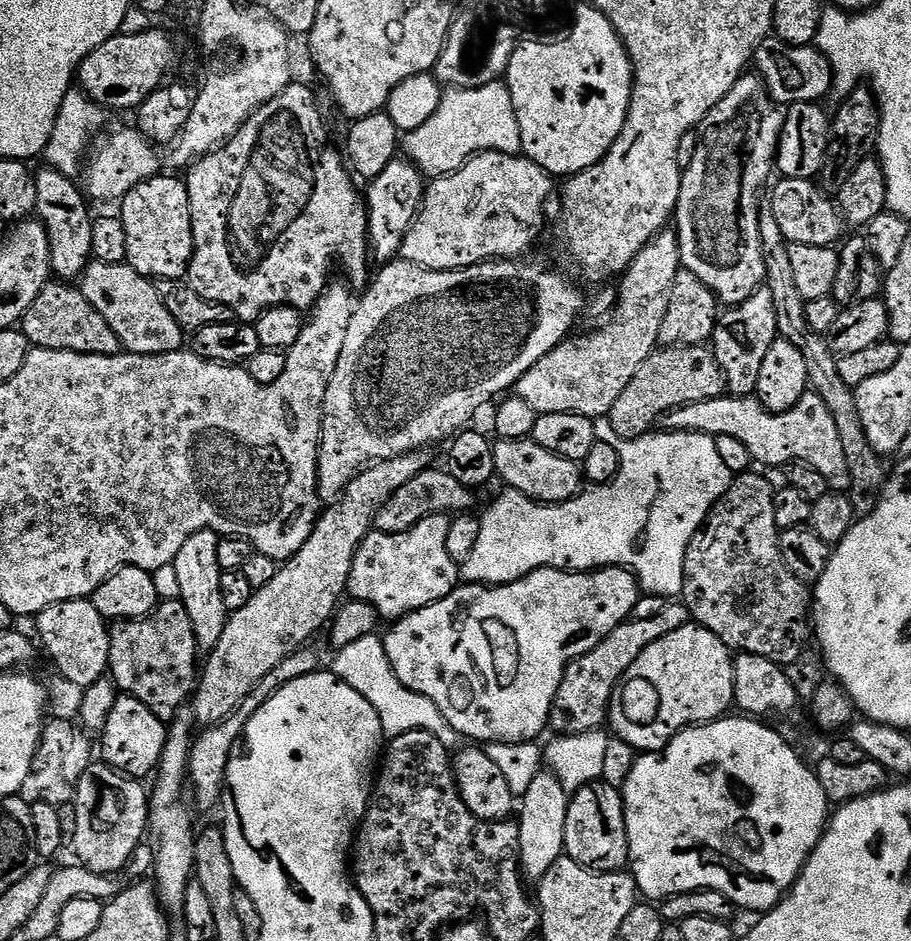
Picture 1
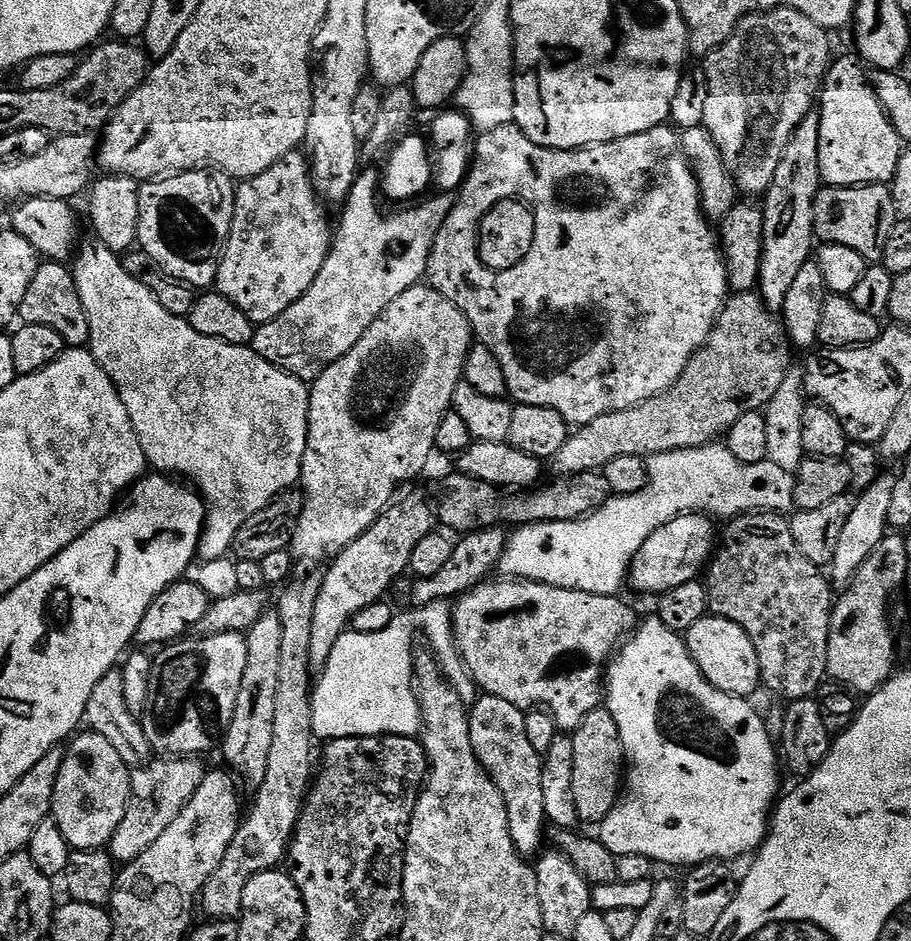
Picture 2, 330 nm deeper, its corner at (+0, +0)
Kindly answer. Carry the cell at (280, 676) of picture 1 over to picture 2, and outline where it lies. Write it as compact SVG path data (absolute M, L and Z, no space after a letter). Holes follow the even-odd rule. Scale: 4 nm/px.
M416 492L405 500L399 500L389 504L376 519L374 526L370 526L366 534L362 534L362 538L350 542L350 546L346 546L346 550L339 552L327 565L328 573L323 573L317 608L314 609L314 627L310 637L312 669L323 670L338 638L349 631L351 624L348 623L359 612L374 607L387 594L388 587L403 572L409 571L414 546L418 546L418 542L422 542L426 534L434 531L434 508L424 501L422 493Z

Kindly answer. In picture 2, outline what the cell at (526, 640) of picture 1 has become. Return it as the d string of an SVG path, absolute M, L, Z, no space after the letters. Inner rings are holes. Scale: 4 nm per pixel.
M688 512L654 530L632 560L627 575L630 584L640 592L659 594L674 590L674 586L682 586L682 582L697 579L705 571L718 544L718 528L716 532L712 524L715 524L713 517L703 512Z

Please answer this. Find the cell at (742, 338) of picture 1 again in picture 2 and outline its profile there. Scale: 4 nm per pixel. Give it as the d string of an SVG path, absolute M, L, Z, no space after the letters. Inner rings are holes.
M813 114L807 116L796 127L796 132L786 146L786 154L782 154L782 162L778 162L778 171L774 174L774 182L768 187L764 209L764 254L758 291L767 308L783 309L786 294L790 294L793 285L802 270L804 263L814 252L814 204L820 194L820 163L818 162L818 132L820 117Z

